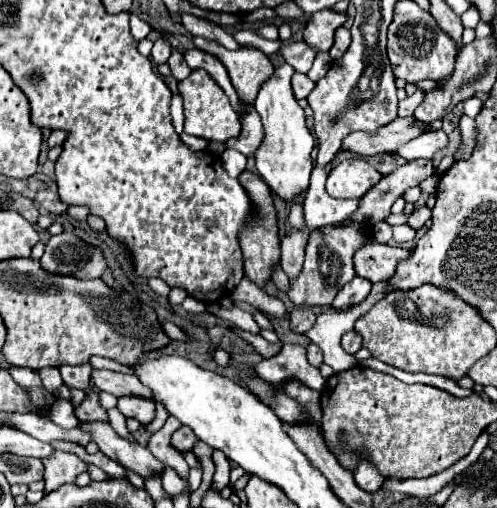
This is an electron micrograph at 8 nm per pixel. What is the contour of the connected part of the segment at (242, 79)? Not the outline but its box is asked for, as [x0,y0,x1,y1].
[193,37,273,103]

